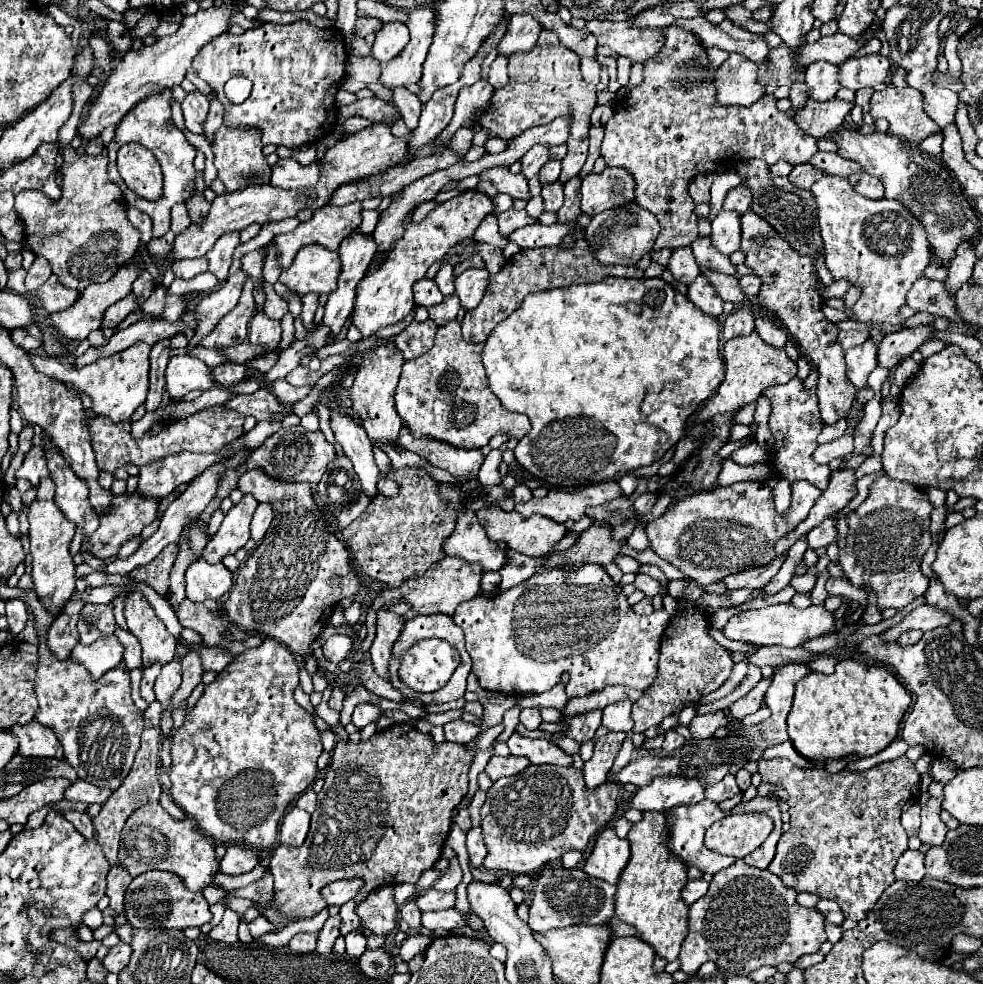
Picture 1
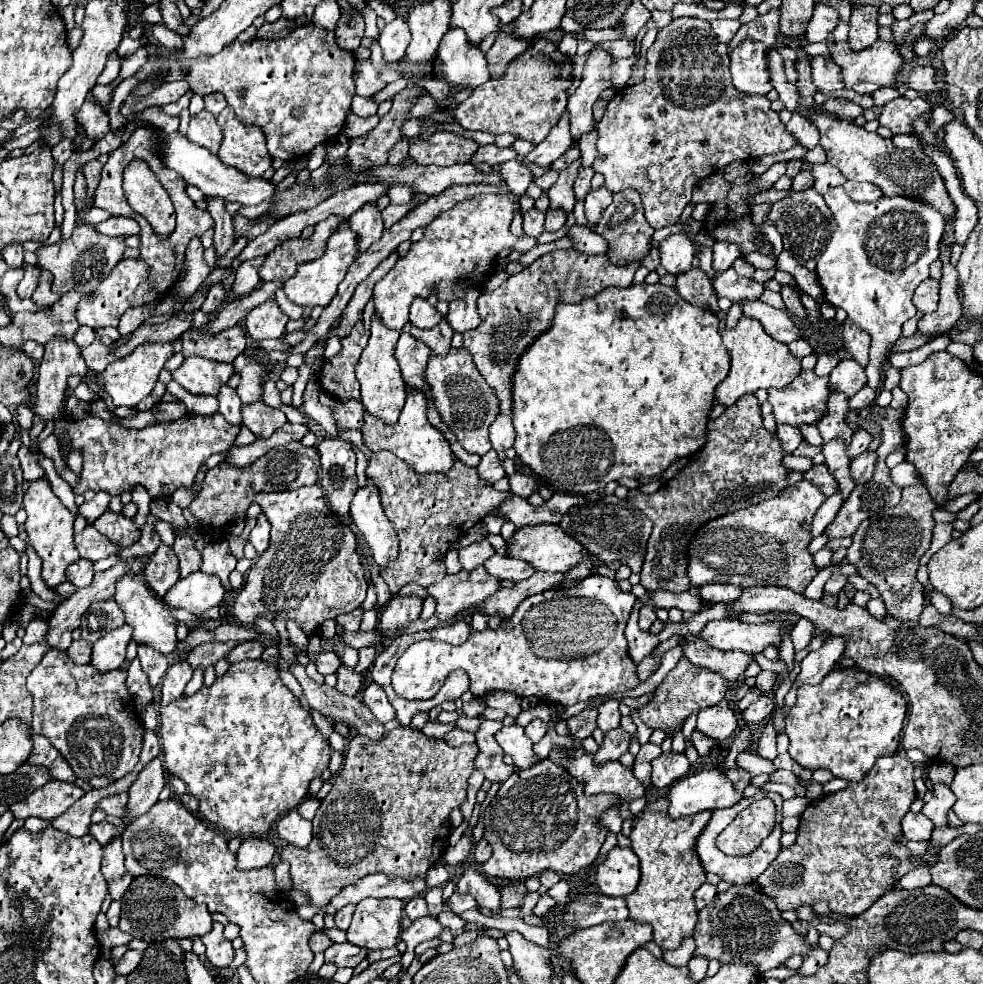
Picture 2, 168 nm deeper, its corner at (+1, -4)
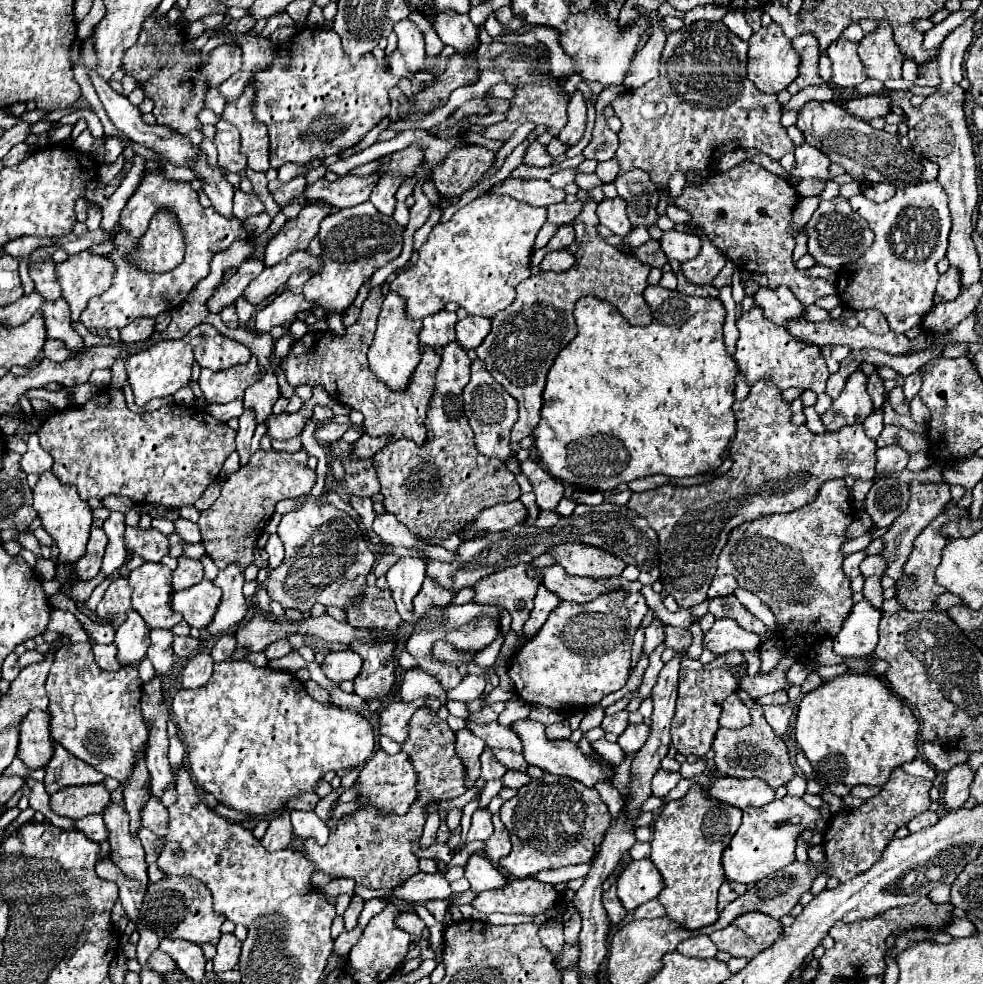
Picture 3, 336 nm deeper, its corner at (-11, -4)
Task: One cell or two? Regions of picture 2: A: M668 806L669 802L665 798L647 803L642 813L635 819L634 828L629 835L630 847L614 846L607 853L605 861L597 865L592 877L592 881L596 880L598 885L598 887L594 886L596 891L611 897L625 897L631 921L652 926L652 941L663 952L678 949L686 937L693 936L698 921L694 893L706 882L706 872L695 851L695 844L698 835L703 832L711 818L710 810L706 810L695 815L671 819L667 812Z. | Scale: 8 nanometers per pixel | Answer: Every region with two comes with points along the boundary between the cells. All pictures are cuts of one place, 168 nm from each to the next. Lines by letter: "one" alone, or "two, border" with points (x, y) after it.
A: two, border (630, 847), (637, 856), (640, 875), (635, 889), (624, 896)

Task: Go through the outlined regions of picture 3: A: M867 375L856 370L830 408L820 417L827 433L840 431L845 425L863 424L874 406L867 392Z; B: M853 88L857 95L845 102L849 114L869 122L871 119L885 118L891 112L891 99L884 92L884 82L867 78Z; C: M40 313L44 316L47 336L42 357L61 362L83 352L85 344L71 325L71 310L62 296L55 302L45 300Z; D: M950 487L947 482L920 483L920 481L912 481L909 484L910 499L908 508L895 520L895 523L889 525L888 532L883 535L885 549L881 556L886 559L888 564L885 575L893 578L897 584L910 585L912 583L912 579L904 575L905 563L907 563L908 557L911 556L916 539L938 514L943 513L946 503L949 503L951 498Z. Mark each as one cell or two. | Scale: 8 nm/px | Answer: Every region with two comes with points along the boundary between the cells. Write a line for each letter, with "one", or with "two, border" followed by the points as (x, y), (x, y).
A: one
B: two, border (884, 92), (870, 94), (857, 95)
C: two, border (47, 338), (59, 338), (67, 348), (78, 352)
D: one

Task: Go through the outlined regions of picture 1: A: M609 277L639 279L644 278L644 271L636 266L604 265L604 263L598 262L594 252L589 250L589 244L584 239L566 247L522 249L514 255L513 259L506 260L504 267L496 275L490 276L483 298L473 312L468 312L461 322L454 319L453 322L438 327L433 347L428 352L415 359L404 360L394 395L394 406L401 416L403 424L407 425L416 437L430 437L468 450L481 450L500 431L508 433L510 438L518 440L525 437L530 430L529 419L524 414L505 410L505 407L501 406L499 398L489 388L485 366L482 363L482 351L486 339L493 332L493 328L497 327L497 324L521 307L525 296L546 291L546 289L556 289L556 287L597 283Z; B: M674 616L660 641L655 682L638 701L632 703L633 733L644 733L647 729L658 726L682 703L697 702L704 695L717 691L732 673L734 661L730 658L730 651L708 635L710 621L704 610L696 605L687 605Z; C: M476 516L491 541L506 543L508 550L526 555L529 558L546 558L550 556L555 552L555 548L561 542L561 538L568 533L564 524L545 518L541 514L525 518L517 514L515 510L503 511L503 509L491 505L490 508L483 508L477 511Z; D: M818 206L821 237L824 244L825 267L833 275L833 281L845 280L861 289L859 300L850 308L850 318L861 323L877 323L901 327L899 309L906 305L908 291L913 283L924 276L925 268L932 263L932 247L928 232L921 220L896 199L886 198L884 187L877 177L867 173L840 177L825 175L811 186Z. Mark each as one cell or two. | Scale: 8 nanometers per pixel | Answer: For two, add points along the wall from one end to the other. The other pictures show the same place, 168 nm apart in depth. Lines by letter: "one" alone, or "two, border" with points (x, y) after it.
A: two, border (460, 322), (461, 336), (467, 342), (481, 342), (483, 344)
B: one
C: one
D: two, border (848, 178), (849, 185), (859, 194), (874, 199), (885, 198)

